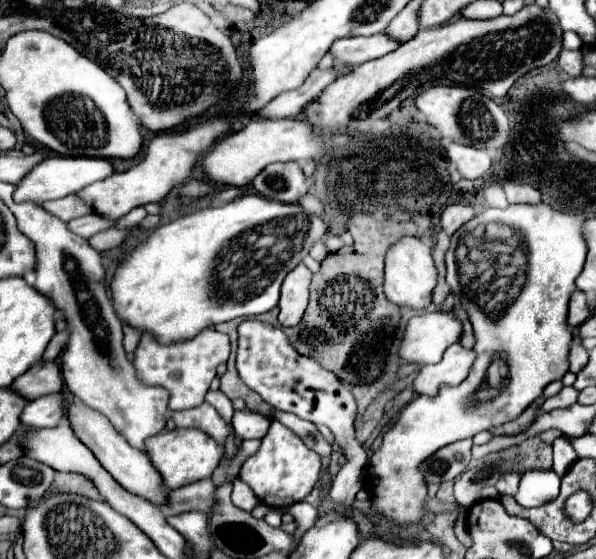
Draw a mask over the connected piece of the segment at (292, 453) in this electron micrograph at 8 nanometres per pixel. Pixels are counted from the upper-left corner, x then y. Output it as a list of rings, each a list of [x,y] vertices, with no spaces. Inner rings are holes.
[[[273,419],[267,435],[261,441],[261,449],[243,463],[239,479],[253,489],[253,493],[261,503],[267,503],[267,507],[273,509],[281,509],[291,507],[297,501],[303,501],[317,483],[319,473],[321,473],[321,457],[315,451],[311,451],[291,429],[283,427],[279,421]]]

